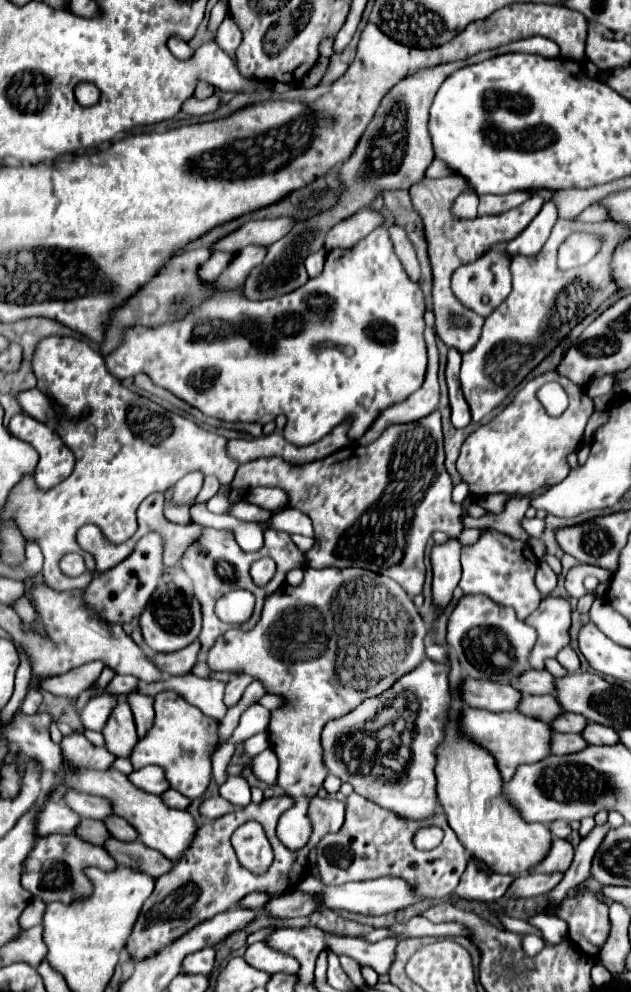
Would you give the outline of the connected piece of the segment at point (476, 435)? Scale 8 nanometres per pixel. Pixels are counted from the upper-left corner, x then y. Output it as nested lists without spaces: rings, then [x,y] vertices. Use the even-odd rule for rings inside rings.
[[[544,372],[526,382],[526,386],[518,390],[514,400],[496,418],[482,424],[464,440],[456,464],[458,472],[462,480],[468,482],[472,496],[486,496],[496,492],[528,494],[546,482],[560,482],[570,472],[566,454],[582,444],[584,428],[592,414],[594,402],[584,392],[584,388],[576,386],[564,376],[558,376],[558,372]],[[552,380],[560,382],[570,396],[570,406],[560,418],[548,416],[534,396],[542,384]]]

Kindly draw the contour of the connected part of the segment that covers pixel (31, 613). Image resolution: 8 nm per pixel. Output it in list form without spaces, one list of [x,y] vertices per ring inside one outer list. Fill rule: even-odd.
[[[22,596],[18,599],[15,602],[13,609],[20,616],[22,621],[26,622],[26,624],[32,624],[37,617],[34,607],[26,596]]]

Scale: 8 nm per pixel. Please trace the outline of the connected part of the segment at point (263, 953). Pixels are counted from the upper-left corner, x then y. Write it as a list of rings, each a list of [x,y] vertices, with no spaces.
[[[256,942],[256,944],[248,946],[246,952],[244,952],[244,960],[250,966],[262,970],[262,972],[268,972],[270,976],[276,974],[276,972],[296,974],[298,968],[300,968],[298,960],[294,960],[288,954],[282,954],[282,952],[276,952],[272,948],[268,948],[264,942]]]

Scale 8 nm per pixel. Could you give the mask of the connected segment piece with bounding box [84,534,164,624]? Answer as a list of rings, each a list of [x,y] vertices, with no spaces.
[[[148,534],[138,540],[134,552],[126,560],[122,560],[118,566],[114,566],[112,570],[104,574],[94,572],[94,578],[84,592],[84,602],[108,622],[118,622],[118,624],[130,622],[132,618],[140,616],[150,594],[156,590],[158,578],[162,576],[162,568],[164,568],[162,566],[162,538],[158,534]]]

